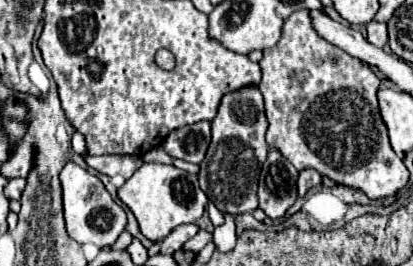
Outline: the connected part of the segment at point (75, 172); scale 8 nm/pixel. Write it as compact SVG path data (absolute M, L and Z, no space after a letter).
M67 162L67 166L61 172L61 184L63 184L63 206L69 236L79 244L91 242L99 248L113 246L127 226L127 216L125 210L111 198L103 182L85 168L81 168L79 164Z

